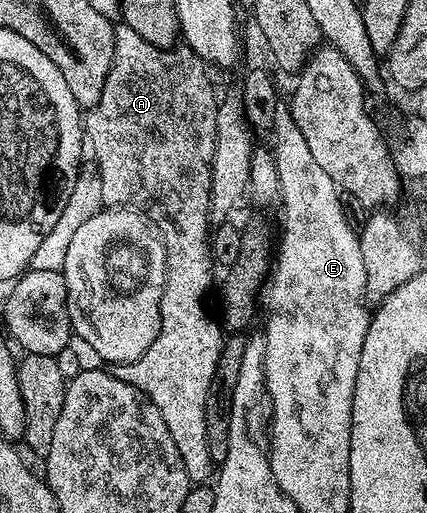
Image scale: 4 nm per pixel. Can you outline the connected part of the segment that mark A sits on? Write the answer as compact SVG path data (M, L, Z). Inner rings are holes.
M124 25L118 26L113 33L114 49L113 49L113 60L111 61L111 67L107 73L107 81L103 85L103 97L99 97L99 101L93 107L88 108L87 114L83 119L83 135L89 143L93 146L91 151L92 158L97 161L97 168L99 173L103 177L103 201L105 207L109 209L128 209L131 211L137 211L140 215L144 215L149 220L154 231L161 236L161 244L165 246L165 256L167 257L167 269L165 270L165 288L163 289L163 297L161 298L161 332L155 337L155 341L151 341L151 346L147 349L147 353L143 353L143 357L139 357L135 361L130 363L114 363L111 367L111 373L115 377L119 377L119 381L127 381L127 385L131 385L135 389L139 389L147 398L153 402L155 409L159 409L159 417L163 417L163 425L167 425L167 433L171 433L172 439L175 440L175 449L179 449L179 457L183 457L183 469L187 469L187 477L189 478L190 484L193 485L205 485L214 478L215 475L215 464L211 457L211 449L207 445L207 417L205 416L205 406L207 405L207 393L211 389L211 381L215 377L215 369L217 368L217 362L219 361L219 353L221 352L221 344L223 342L223 327L216 318L213 319L209 316L209 311L205 308L205 294L209 291L209 282L213 279L213 271L215 272L215 264L213 259L209 255L209 237L211 234L211 224L209 222L209 206L211 205L211 165L213 164L213 158L215 157L215 117L217 116L217 105L219 102L219 95L213 92L213 83L209 80L210 68L207 66L204 59L201 59L193 50L184 45L174 46L172 49L167 47L156 47L151 45L151 41L143 41L143 37L139 37L139 33L135 33L135 29L126 27Z

